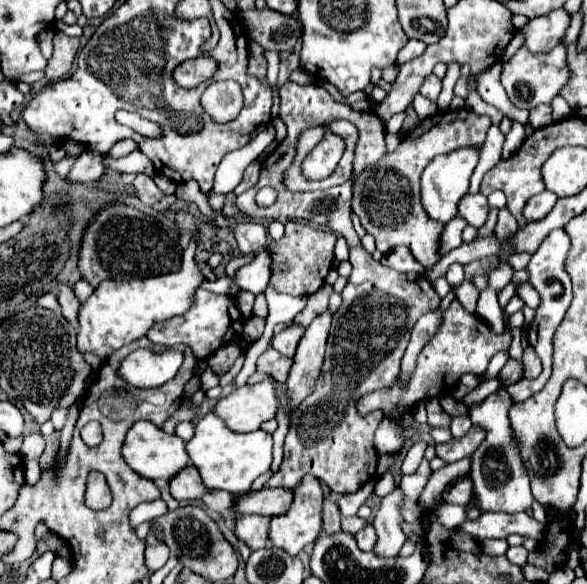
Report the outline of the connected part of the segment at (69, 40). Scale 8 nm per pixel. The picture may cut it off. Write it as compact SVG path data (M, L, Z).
M56 31L54 33L54 53L48 59L44 77L40 81L32 83L32 93L40 93L40 89L46 87L50 81L56 81L56 79L62 79L64 75L68 75L78 47L80 47L80 41L76 37L68 37L66 33Z

